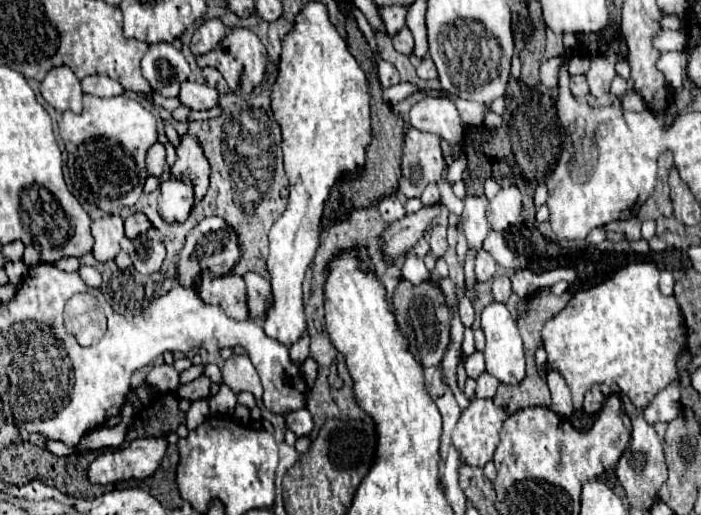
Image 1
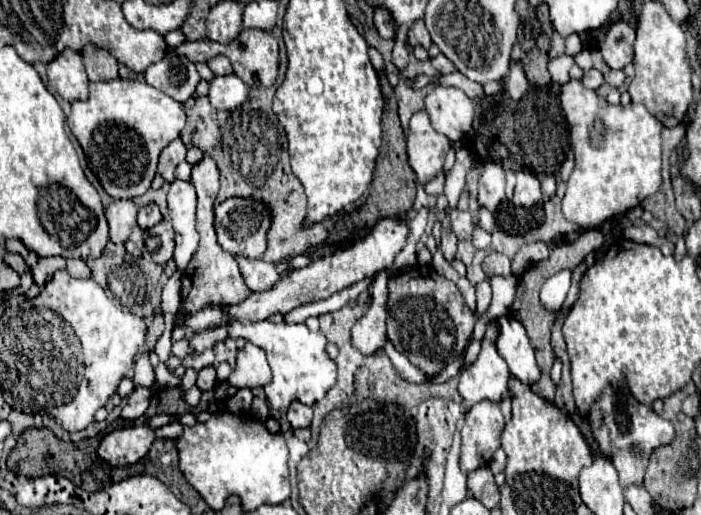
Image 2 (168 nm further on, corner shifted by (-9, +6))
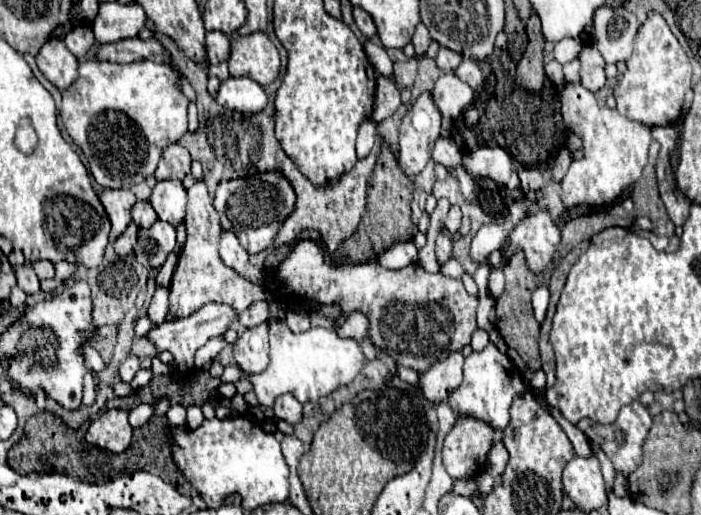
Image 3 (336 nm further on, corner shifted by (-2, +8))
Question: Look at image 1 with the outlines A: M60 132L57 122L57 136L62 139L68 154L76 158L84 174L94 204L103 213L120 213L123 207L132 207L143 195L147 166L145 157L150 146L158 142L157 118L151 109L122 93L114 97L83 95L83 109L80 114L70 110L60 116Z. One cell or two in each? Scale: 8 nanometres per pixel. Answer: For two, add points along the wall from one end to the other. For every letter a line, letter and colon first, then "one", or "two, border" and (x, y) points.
A: one

